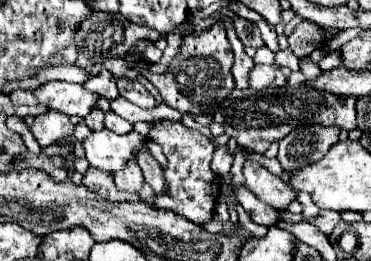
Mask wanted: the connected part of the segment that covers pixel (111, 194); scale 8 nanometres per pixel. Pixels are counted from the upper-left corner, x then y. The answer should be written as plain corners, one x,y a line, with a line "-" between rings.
89,168
83,176
83,186
89,188
91,192
99,194
105,200
113,200
113,202
137,202
141,200
137,194
125,194
121,190
115,188
113,184
113,174
109,172
97,172
95,168

